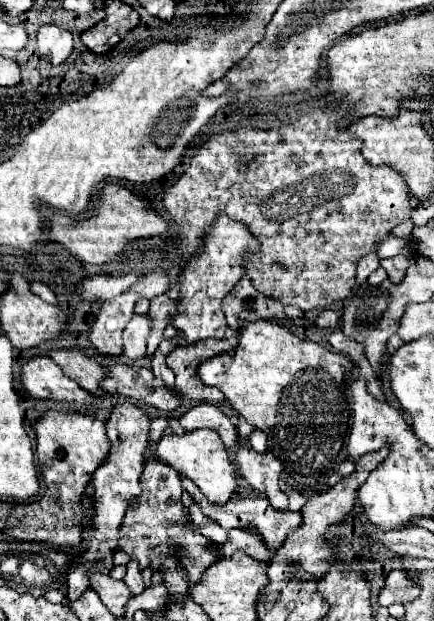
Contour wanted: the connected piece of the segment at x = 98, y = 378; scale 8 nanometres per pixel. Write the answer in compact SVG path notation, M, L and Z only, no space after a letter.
M50 350L50 358L56 360L56 364L76 380L84 390L88 390L94 396L104 396L100 382L108 376L106 370L96 362L96 358L86 356L82 350Z

